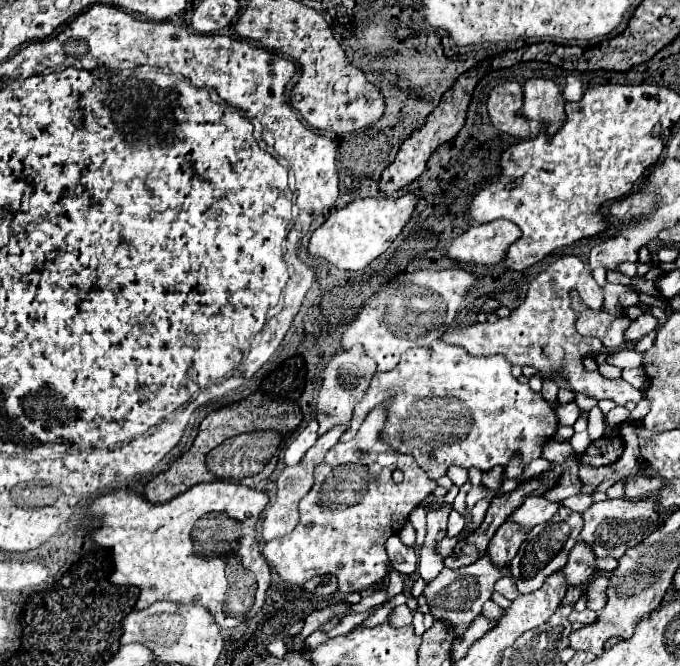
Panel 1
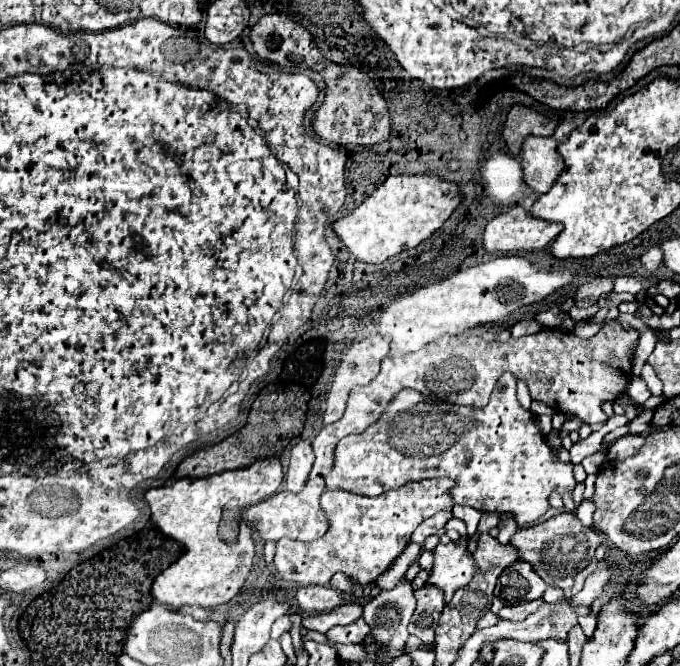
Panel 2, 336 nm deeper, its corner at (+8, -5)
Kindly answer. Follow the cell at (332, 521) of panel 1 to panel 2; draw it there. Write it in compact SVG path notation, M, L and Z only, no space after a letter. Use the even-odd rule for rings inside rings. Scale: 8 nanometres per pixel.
M429 478L423 482L407 482L399 486L399 490L387 490L387 494L381 494L379 498L367 498L345 490L325 490L321 494L321 510L329 520L327 534L313 542L297 542L289 538L277 540L275 568L281 578L301 586L325 586L337 572L351 576L363 588L373 586L377 576L403 552L413 530L425 518L453 508L449 494L453 486L455 482L449 478Z

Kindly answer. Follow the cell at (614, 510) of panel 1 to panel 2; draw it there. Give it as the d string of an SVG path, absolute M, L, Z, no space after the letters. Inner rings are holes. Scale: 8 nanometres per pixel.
M561 512L531 528L517 530L511 538L511 544L519 548L519 558L531 562L547 586L557 586L563 590L569 590L573 586L575 574L595 558L595 550L601 546L601 542L603 538L599 532L583 526L581 520L569 512Z

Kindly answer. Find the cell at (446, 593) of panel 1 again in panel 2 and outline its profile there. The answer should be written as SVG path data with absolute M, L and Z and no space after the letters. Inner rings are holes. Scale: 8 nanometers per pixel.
M425 584L415 592L417 608L409 622L409 634L415 634L425 644L431 644L435 640L435 626L439 624L439 616L443 612L443 590L437 586Z

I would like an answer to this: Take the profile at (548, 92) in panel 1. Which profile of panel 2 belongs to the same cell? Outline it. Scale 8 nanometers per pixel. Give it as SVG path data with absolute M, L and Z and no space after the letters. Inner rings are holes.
M527 136L521 148L521 164L525 182L537 192L547 192L565 168L563 158L557 154L557 140L553 136Z

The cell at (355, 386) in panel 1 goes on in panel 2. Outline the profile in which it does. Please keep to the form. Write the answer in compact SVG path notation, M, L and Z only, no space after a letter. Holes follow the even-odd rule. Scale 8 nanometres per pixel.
M369 336L345 352L335 370L335 380L323 412L323 424L331 424L343 416L351 388L369 384L379 374L379 364L387 352L389 338L381 336Z

